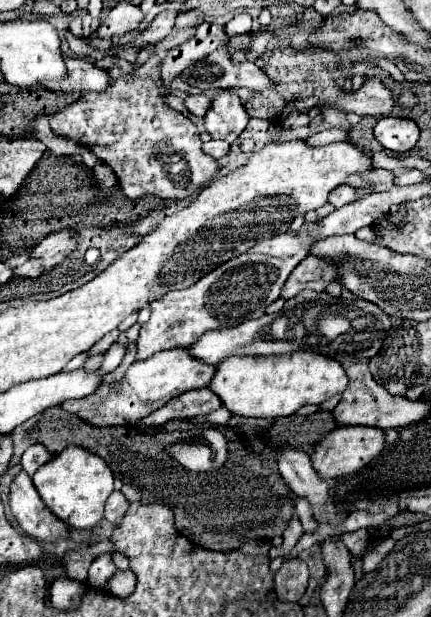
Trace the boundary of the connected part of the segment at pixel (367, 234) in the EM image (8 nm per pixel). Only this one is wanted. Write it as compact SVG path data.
M359 228L359 230L355 232L355 236L357 236L359 240L365 240L365 242L371 242L371 244L377 244L377 246L383 246L383 240L379 238L379 234L375 234L373 228Z

